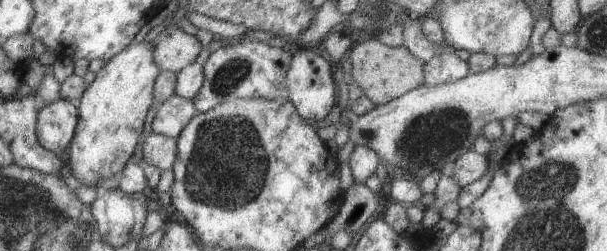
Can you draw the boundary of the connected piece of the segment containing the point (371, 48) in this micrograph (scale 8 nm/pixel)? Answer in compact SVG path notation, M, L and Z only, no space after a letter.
M374 37L353 45L349 53L350 56L345 60L350 63L352 79L373 106L388 103L391 99L424 84L424 64L411 55L404 46L388 47Z

